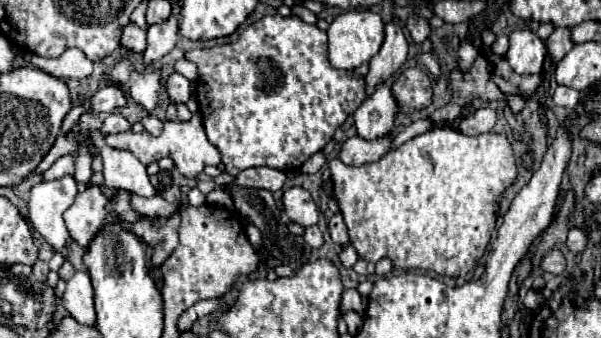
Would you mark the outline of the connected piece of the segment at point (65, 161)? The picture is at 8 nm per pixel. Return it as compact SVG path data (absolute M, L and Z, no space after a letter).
M65 154L61 156L59 160L55 160L55 164L43 172L43 178L45 180L55 180L55 178L61 178L65 174L73 174L73 164L75 162L75 156L73 154Z

